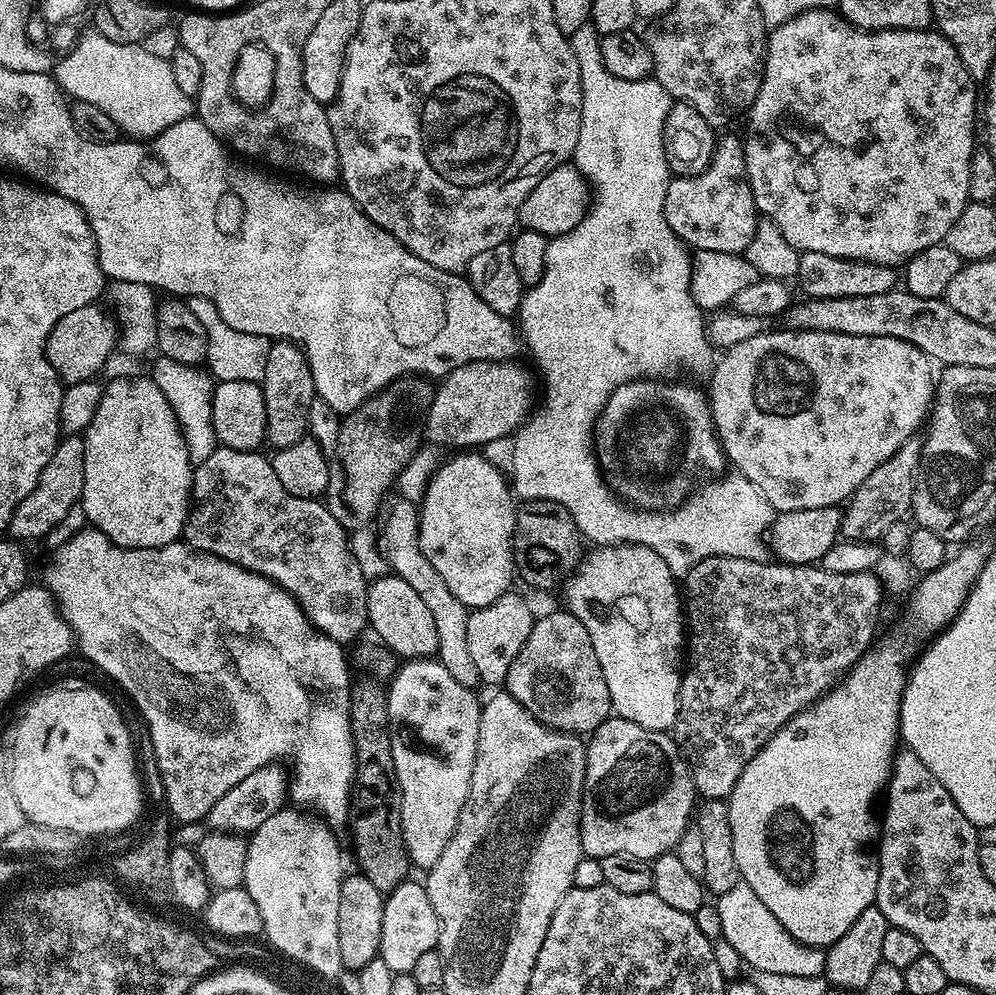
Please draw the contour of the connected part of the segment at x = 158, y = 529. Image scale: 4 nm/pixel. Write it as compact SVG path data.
M144 376L107 381L98 410L94 410L94 418L82 435L84 485L80 504L85 521L123 548L157 548L177 543L188 522L194 465L174 410L170 410L170 402L166 402L166 394L162 394L159 383Z

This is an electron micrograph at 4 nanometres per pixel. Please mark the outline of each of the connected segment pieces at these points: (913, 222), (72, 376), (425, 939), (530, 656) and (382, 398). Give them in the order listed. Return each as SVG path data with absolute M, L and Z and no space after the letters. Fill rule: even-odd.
M824 8L818 11L806 11L782 24L777 24L768 33L768 42L764 50L764 77L762 86L758 90L758 98L754 98L751 108L746 113L748 120L748 136L743 137L744 153L746 154L746 174L750 182L750 190L754 194L756 211L761 217L768 217L774 222L774 226L782 232L790 246L801 252L813 252L814 254L834 254L834 258L850 258L862 262L874 262L875 264L891 264L903 266L914 258L922 250L926 250L935 244L942 244L947 241L950 226L958 222L958 214L962 214L964 207L969 204L968 191L970 190L970 158L978 147L976 132L978 136L978 96L976 100L977 81L962 66L962 58L958 58L958 50L938 30L882 30L881 32L863 32L856 28L851 22L845 20L839 11Z
M99 303L87 304L78 310L70 310L66 318L58 318L54 330L46 338L44 356L48 364L54 366L65 385L74 382L86 382L97 379L104 368L104 363L118 348L118 321L115 315L110 314Z
M406 879L393 892L385 895L378 958L386 962L386 966L390 966L392 972L412 972L414 965L418 963L418 957L433 951L439 942L438 914L434 914L434 906L430 906L430 894L426 894L419 879Z
M567 610L559 611L533 623L530 638L510 665L503 687L548 728L591 734L613 715L610 690L606 678L602 678L602 666L598 666L598 654L594 654L586 626Z
M401 376L377 396L371 396L366 403L358 406L358 410L347 413L341 419L338 446L326 493L330 514L338 518L341 526L349 530L364 530L372 519L377 519L382 501L389 493L388 487L397 483L401 470L411 462L417 448L421 447L420 423L428 413L433 393L431 379Z

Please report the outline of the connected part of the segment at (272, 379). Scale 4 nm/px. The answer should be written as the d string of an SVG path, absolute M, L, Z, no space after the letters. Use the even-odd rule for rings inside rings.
M278 340L271 345L266 358L265 376L262 381L266 398L266 440L273 449L294 446L294 442L308 436L310 402L318 397L314 386L314 374L308 365L301 345Z

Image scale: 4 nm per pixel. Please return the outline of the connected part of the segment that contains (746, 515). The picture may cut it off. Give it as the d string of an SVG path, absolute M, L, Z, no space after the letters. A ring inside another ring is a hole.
M590 22L584 24L582 30L578 30L570 39L574 50L574 58L578 58L578 74L582 78L582 130L578 134L574 163L578 171L588 179L591 191L594 193L594 199L591 201L588 212L582 218L582 222L578 226L574 226L574 230L549 239L548 249L546 250L546 270L540 281L531 285L525 291L524 300L520 304L518 331L527 351L528 348L532 351L533 358L536 359L537 364L544 371L544 384L548 387L548 398L545 400L540 413L538 413L538 410L531 419L521 424L512 436L514 466L510 469L510 487L521 501L549 500L566 506L566 510L570 510L570 514L578 526L581 537L588 542L593 540L591 542L593 545L641 544L642 546L650 546L650 550L654 550L654 554L658 554L658 558L662 558L662 562L666 562L666 566L670 566L673 574L687 574L694 566L698 566L698 562L715 556L764 560L766 556L766 537L772 526L774 510L770 506L766 494L762 494L762 490L758 490L758 486L754 486L754 482L750 482L750 478L746 478L734 470L729 473L730 476L725 475L720 478L725 478L725 480L720 480L717 484L706 485L701 490L700 496L689 495L678 508L641 510L621 503L612 489L609 488L608 481L605 480L604 473L600 470L600 461L596 459L594 433L596 431L596 421L600 418L600 411L606 406L610 396L620 386L631 380L654 377L666 378L669 377L667 375L672 370L672 364L694 363L696 356L702 355L704 348L706 349L706 316L692 297L692 256L684 241L678 238L678 234L674 234L674 230L670 230L670 222L666 222L666 214L664 213L670 179L666 150L664 149L664 123L666 122L666 114L671 110L674 101L671 96L666 94L666 90L662 90L662 86L654 78L646 80L614 78L614 74L610 74L610 70L606 70L606 66L602 62L602 50L600 49L602 37Z

